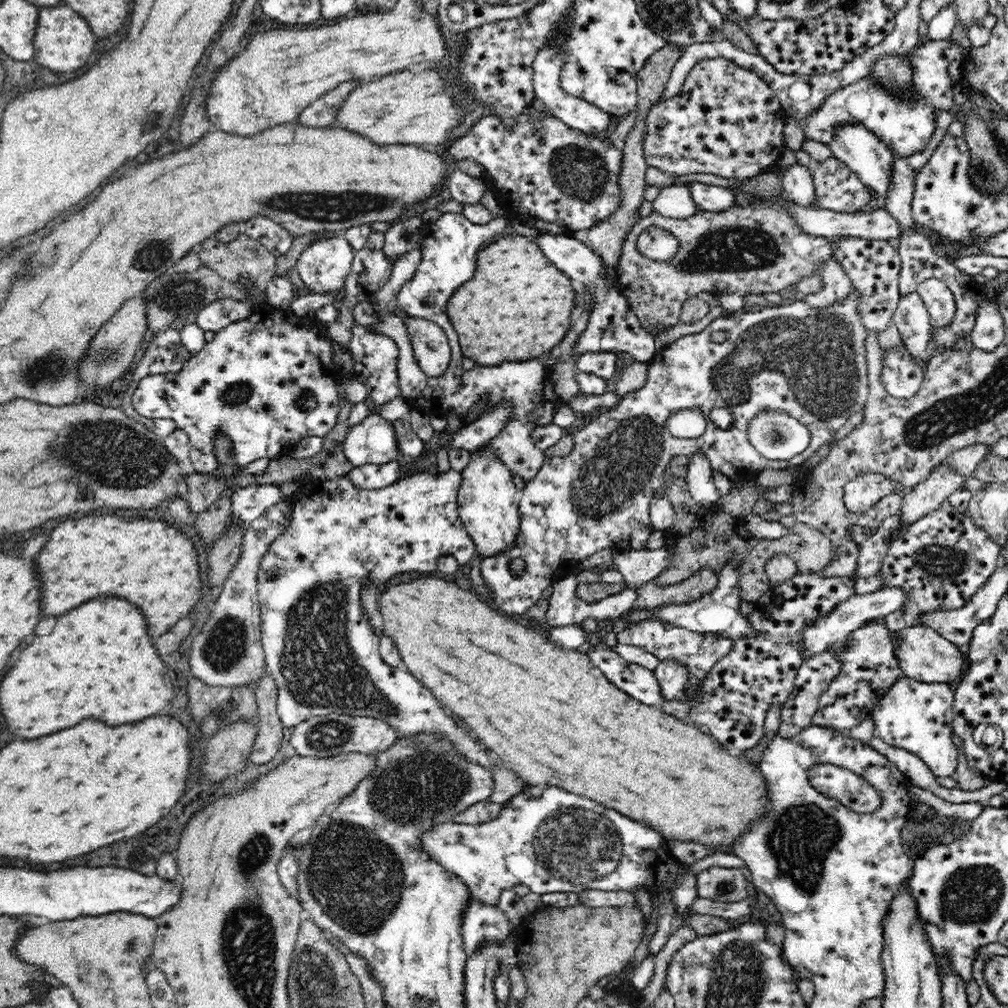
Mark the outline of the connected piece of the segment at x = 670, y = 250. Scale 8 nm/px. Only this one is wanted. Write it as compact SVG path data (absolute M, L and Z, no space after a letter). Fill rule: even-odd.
M649 226L636 240L638 252L656 262L668 262L680 250L678 239L662 227Z

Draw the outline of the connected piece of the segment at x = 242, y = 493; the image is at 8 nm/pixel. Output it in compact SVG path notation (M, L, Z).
M279 484L250 485L246 488L236 489L230 494L232 508L228 523L250 524L260 518L268 507L276 504L283 498Z

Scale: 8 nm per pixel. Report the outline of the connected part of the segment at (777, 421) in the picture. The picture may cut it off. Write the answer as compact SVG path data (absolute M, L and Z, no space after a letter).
M760 411L751 419L747 428L748 439L764 458L790 460L811 442L807 427L786 412Z

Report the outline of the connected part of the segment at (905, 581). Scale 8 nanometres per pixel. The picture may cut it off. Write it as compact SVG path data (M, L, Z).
M966 488L953 492L942 502L938 510L910 524L894 542L890 543L885 559L879 567L879 588L893 586L902 589L906 596L901 611L908 618L914 618L914 622L916 620L920 622L922 614L933 613L936 610L961 609L978 592L978 589L986 584L1000 562L1000 547L966 515L970 500L971 492Z

